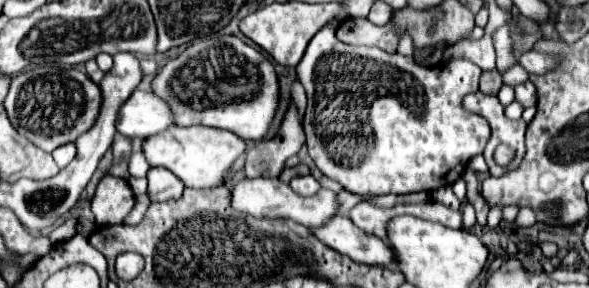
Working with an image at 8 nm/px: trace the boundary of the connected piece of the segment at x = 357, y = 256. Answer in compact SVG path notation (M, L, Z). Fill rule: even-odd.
M334 216L322 228L314 228L312 234L354 262L370 266L382 264L384 268L398 264L398 254L390 248L390 244L382 242L374 234L362 232L362 228L358 228L350 218Z

